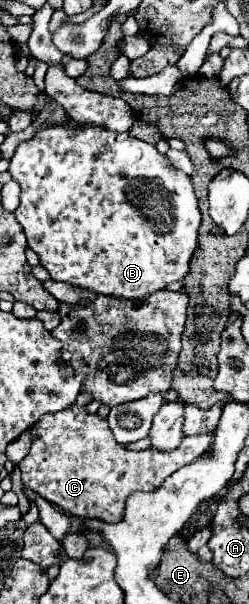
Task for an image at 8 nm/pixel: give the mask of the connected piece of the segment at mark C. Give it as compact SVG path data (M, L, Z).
M70 406L62 412L42 416L30 430L32 448L20 460L22 484L44 500L60 506L66 514L96 518L102 522L120 522L124 518L126 498L132 492L152 492L182 466L192 464L212 444L214 432L206 436L186 436L176 450L164 452L146 448L140 452L116 444L110 428L98 414L88 414L86 406Z

